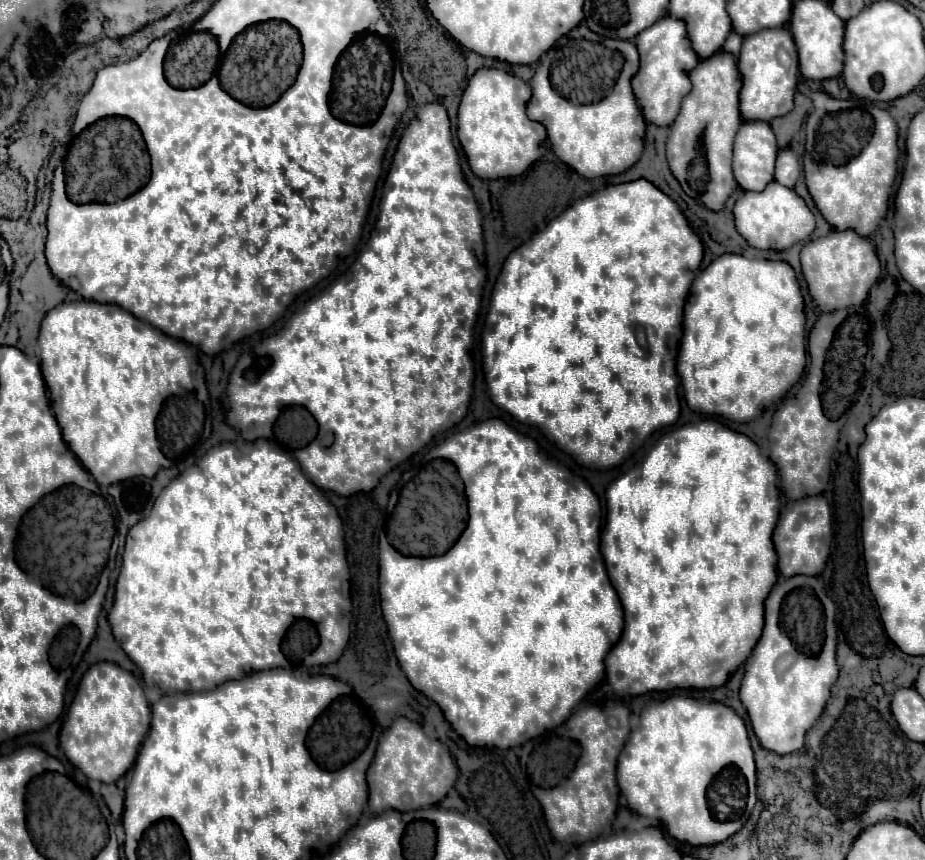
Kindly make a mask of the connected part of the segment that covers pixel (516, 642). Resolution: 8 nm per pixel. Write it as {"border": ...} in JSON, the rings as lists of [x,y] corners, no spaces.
{"border":[[[501,420],[476,423],[467,430],[434,445],[426,454],[425,460],[429,462],[437,458],[451,460],[451,464],[455,464],[459,472],[459,478],[463,478],[465,492],[467,492],[467,510],[469,510],[467,528],[463,530],[463,536],[459,536],[451,552],[443,556],[427,558],[403,556],[391,546],[384,532],[380,534],[379,598],[381,598],[383,618],[387,624],[389,638],[393,642],[397,662],[403,668],[411,686],[419,690],[423,696],[427,696],[429,700],[433,700],[443,710],[445,720],[469,746],[501,748],[501,750],[515,748],[551,728],[557,728],[569,716],[571,708],[579,704],[601,682],[605,674],[605,656],[615,646],[615,640],[619,640],[623,632],[623,608],[615,588],[609,582],[603,556],[599,552],[601,504],[593,494],[593,490],[583,480],[575,478],[567,468],[543,456],[535,440],[517,434]]]}

